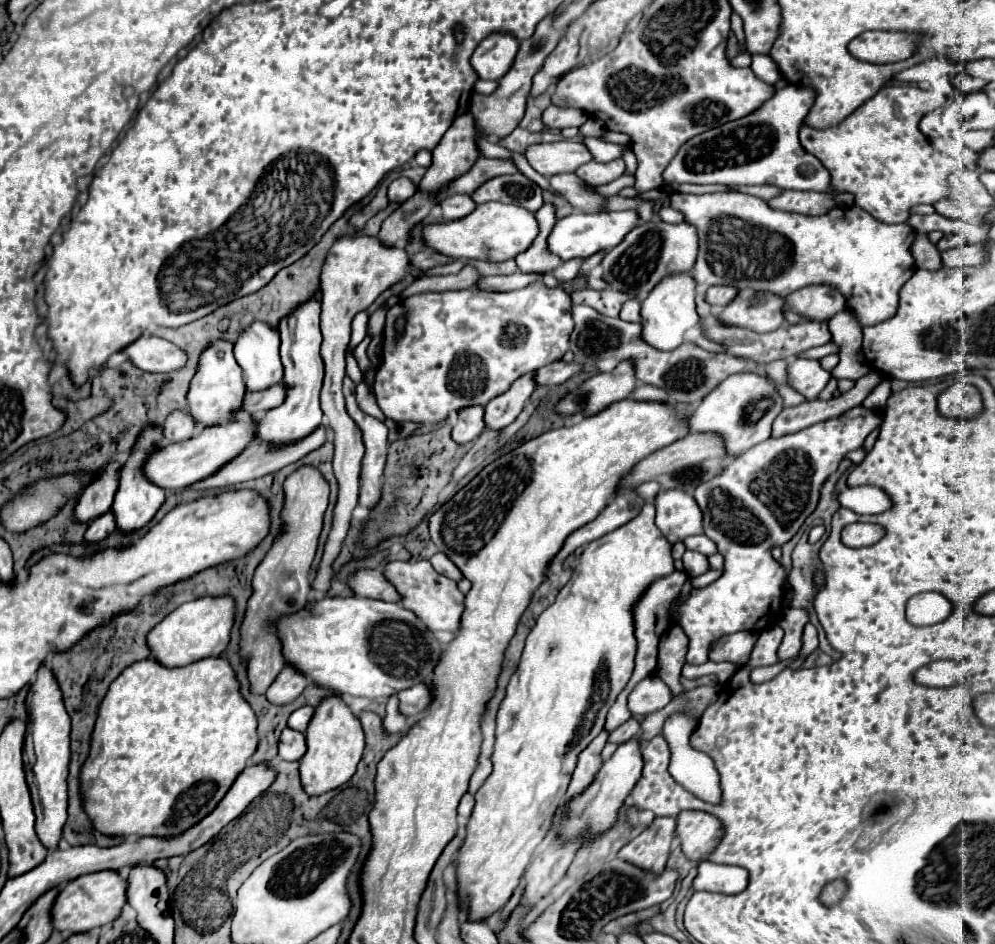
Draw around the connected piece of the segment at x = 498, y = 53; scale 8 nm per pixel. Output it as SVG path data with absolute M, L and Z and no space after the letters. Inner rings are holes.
M493 33L479 43L471 57L471 67L479 79L499 81L513 65L515 53L519 49L517 39L507 33Z

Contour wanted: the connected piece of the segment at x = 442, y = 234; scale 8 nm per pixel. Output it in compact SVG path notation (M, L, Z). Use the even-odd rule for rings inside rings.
M485 203L477 205L473 213L447 221L447 223L429 223L423 227L423 243L425 247L447 255L451 259L483 259L483 261L505 261L517 257L517 253L525 251L533 237L537 237L539 225L533 213L521 209L519 205L505 203Z

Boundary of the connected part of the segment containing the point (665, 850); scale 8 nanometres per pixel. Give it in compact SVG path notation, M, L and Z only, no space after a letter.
M657 817L639 837L621 847L617 857L637 867L659 873L661 869L665 869L665 863L669 859L673 835L675 835L675 819Z

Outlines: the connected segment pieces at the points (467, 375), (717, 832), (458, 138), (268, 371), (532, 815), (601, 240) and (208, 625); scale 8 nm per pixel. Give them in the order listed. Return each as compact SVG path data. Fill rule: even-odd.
M543 281L507 293L465 289L417 293L413 297L405 297L387 311L381 363L375 377L377 405L381 407L385 417L393 421L413 423L441 423L449 417L451 411L461 411L471 405L485 407L493 397L505 393L511 383L523 373L563 359L569 349L571 331L573 319L569 295L559 287L545 287ZM401 313L407 313L407 335L399 343L395 343L395 319Z
M683 811L677 817L677 835L687 859L701 861L717 845L723 829L717 817L701 811Z
M467 112L458 116L439 145L433 149L433 165L427 169L419 185L421 191L435 193L445 183L459 177L459 173L469 171L481 157L477 147L479 137L481 135L475 126L473 115Z
M253 321L235 341L235 357L249 391L261 391L281 383L283 363L279 343L279 331L263 321Z
M645 503L633 521L591 541L581 553L571 581L559 591L555 603L541 613L527 637L521 663L497 711L497 739L491 759L493 773L475 795L477 803L467 823L467 835L451 863L455 869L455 893L461 905L461 921L489 921L491 915L505 907L535 847L543 841L553 823L553 813L565 797L577 755L603 731L609 707L633 673L637 649L631 617L633 601L641 597L649 581L675 571L671 543L657 529L653 517L653 505Z
M635 209L619 213L573 213L559 219L553 233L549 235L549 251L559 255L561 261L587 259L599 251L609 251L621 243L621 239L635 229L639 223L639 213Z
M203 597L191 603L183 603L147 635L151 657L163 667L185 667L205 657L217 657L229 643L233 613L235 607L231 597Z

